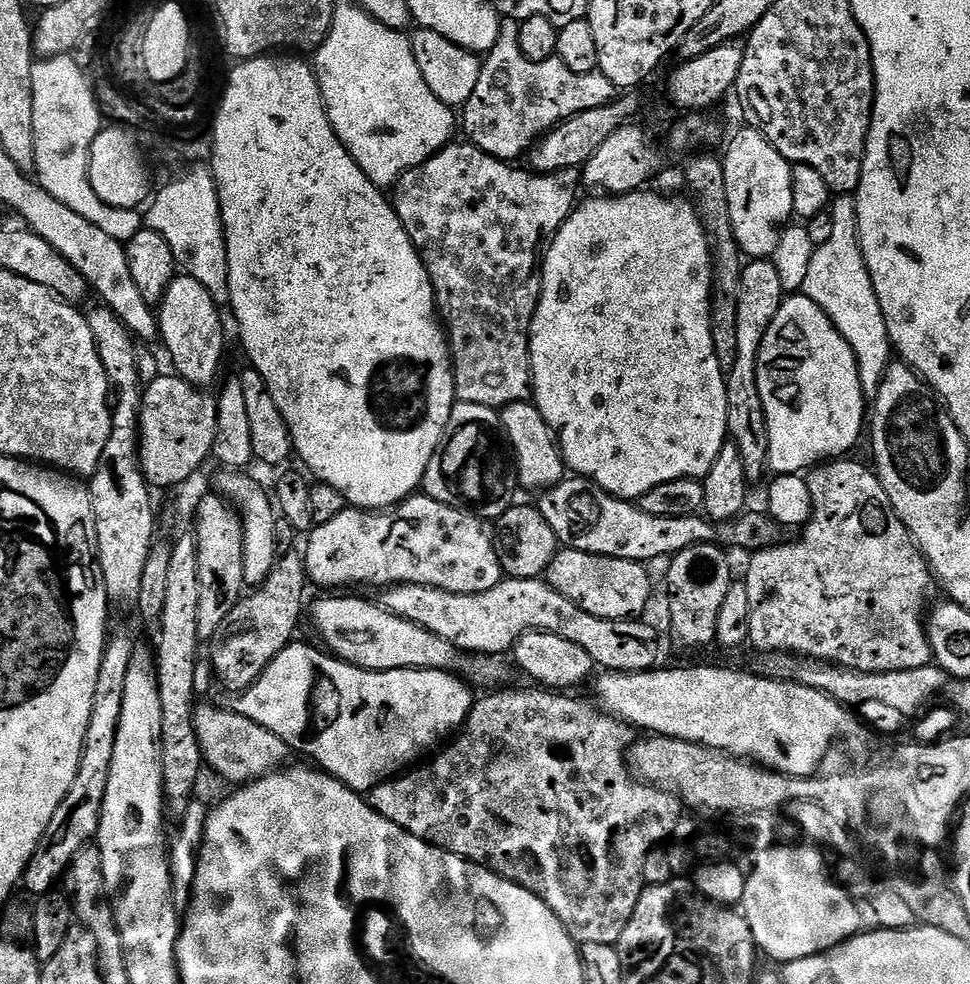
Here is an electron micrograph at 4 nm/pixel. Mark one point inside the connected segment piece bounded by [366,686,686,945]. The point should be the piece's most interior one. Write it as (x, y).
(537, 789)

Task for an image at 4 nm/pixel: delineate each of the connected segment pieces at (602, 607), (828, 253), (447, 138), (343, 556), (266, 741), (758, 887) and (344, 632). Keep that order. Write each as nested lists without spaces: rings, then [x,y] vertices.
[[[561,547],[548,566],[548,584],[562,598],[570,598],[574,606],[594,614],[594,618],[631,620],[641,615],[640,611],[652,596],[652,580],[643,563],[622,558],[610,558],[598,554],[586,554],[582,550]]]
[[[840,194],[831,201],[832,227],[830,238],[816,246],[812,259],[812,272],[806,274],[803,295],[809,296],[834,322],[838,334],[850,342],[854,352],[858,378],[865,397],[875,397],[878,386],[894,356],[892,342],[886,330],[886,318],[882,306],[878,306],[878,294],[874,294],[874,282],[870,282],[868,267],[860,249],[858,218],[856,217],[856,197]]]
[[[344,2],[337,3],[330,30],[326,34],[322,46],[317,48],[314,53],[314,71],[316,80],[320,83],[324,109],[328,112],[332,128],[336,131],[336,137],[340,139],[342,146],[346,146],[350,158],[354,158],[354,162],[358,162],[362,174],[366,174],[366,178],[370,178],[370,182],[374,182],[377,188],[381,190],[391,189],[400,181],[402,174],[406,174],[414,166],[422,166],[422,162],[426,162],[434,154],[441,152],[447,144],[453,143],[455,136],[452,135],[458,132],[457,113],[450,106],[443,104],[438,98],[434,98],[434,90],[430,90],[430,86],[426,86],[426,78],[422,74],[422,70],[418,70],[418,62],[414,58],[411,35],[399,28],[382,26],[382,22],[378,22],[369,12],[363,12],[355,2],[348,2],[348,4],[344,4]]]
[[[413,494],[391,510],[345,507],[338,518],[315,525],[306,540],[308,545],[302,548],[302,555],[308,579],[315,587],[332,588],[328,590],[348,590],[351,584],[373,584],[376,590],[394,584],[421,584],[454,594],[482,594],[482,590],[498,586],[502,578],[493,525],[423,494]]]
[[[204,702],[197,703],[194,730],[207,767],[213,768],[222,779],[229,780],[232,786],[242,786],[283,769],[289,763],[288,744],[282,742],[278,734],[270,734],[266,726],[258,726],[258,722],[250,722],[250,718],[246,718],[241,712],[228,708],[215,708],[214,705]]]
[[[788,842],[783,846],[777,846],[759,853],[755,857],[756,865],[753,866],[752,872],[747,873],[746,876],[746,894],[744,895],[744,902],[742,905],[742,915],[746,918],[746,922],[750,926],[750,930],[754,934],[754,942],[757,949],[761,953],[764,952],[772,960],[780,960],[781,965],[789,964],[795,960],[801,960],[802,958],[810,958],[816,956],[819,952],[828,952],[831,948],[836,948],[840,944],[843,944],[845,940],[848,940],[851,936],[857,935],[861,931],[862,925],[860,925],[860,908],[854,901],[848,897],[848,892],[844,888],[839,888],[834,881],[828,877],[828,864],[824,861],[825,853],[821,851],[819,847],[813,846],[811,843],[803,842],[804,844],[796,844],[797,842]]]
[[[332,594],[329,600],[320,600],[316,605],[311,605],[310,616],[320,631],[320,636],[325,640],[327,651],[335,654],[339,659],[352,664],[356,668],[365,668],[367,672],[389,672],[390,670],[410,670],[411,668],[439,668],[441,670],[455,669],[458,650],[450,642],[438,638],[422,626],[410,622],[406,618],[398,618],[390,614],[379,603],[368,600],[359,600],[352,594]]]

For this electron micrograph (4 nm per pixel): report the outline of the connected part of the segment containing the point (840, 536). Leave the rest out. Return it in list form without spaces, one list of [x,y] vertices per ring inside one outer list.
[[[837,458],[813,467],[807,473],[806,479],[810,486],[812,499],[812,514],[808,523],[803,525],[799,533],[800,540],[781,542],[772,548],[762,548],[751,553],[748,573],[742,576],[746,586],[746,594],[750,594],[750,634],[751,647],[756,647],[760,654],[791,654],[797,658],[822,660],[842,668],[854,668],[857,672],[893,672],[894,670],[914,670],[933,663],[932,651],[928,635],[924,633],[926,623],[925,612],[929,607],[928,599],[932,596],[934,577],[919,548],[912,543],[912,536],[906,526],[898,518],[894,506],[888,502],[888,495],[882,486],[880,477],[871,467],[859,464],[853,458]]]

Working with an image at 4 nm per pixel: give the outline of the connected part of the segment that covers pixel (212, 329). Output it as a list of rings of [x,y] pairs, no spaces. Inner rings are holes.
[[[183,274],[170,282],[158,305],[159,339],[164,340],[168,348],[184,348],[182,375],[196,388],[211,389],[220,372],[220,363],[224,360],[224,324],[220,321],[220,312],[221,305],[210,298],[210,290],[206,290],[206,286],[194,277]]]

